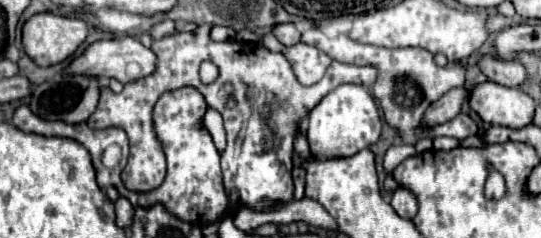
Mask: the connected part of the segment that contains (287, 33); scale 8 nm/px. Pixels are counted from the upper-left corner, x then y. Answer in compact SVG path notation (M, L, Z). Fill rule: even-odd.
M292 23L276 25L274 35L276 35L276 39L278 39L282 45L296 45L296 43L300 41L300 31L298 31Z

